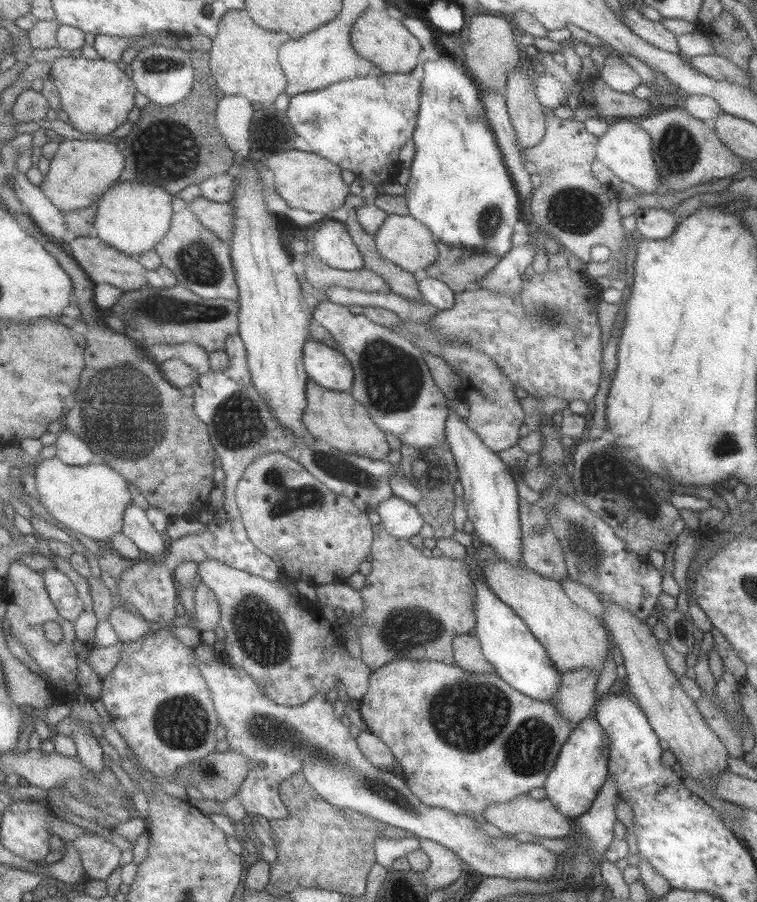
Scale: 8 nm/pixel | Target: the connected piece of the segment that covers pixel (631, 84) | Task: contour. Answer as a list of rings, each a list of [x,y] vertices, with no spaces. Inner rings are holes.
[[[606,51],[601,72],[597,74],[609,88],[620,93],[632,93],[641,84],[639,75],[627,63],[621,61],[615,52]]]

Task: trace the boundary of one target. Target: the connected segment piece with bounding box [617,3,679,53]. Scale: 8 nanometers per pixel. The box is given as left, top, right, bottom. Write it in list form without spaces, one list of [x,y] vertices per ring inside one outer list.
[[[621,3],[620,6],[621,14],[619,14],[618,20],[621,21],[624,26],[626,26],[633,34],[636,34],[640,39],[645,40],[649,44],[655,46],[655,48],[670,52],[677,53],[677,43],[675,42],[679,39],[678,36],[669,32],[660,21],[651,21],[639,13],[636,9],[633,9],[631,5],[624,5]]]

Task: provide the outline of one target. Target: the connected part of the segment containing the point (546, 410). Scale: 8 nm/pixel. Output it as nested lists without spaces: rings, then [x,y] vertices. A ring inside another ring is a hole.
[[[528,395],[524,398],[518,398],[517,403],[519,403],[524,414],[522,422],[530,431],[535,431],[539,423],[542,423],[545,419],[552,418],[554,412],[568,408],[568,400],[556,396],[537,398]]]

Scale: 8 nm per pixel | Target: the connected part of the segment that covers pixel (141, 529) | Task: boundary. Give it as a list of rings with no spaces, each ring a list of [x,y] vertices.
[[[135,503],[126,510],[122,532],[137,543],[146,558],[162,559],[168,551],[163,534],[153,526],[147,511]]]

